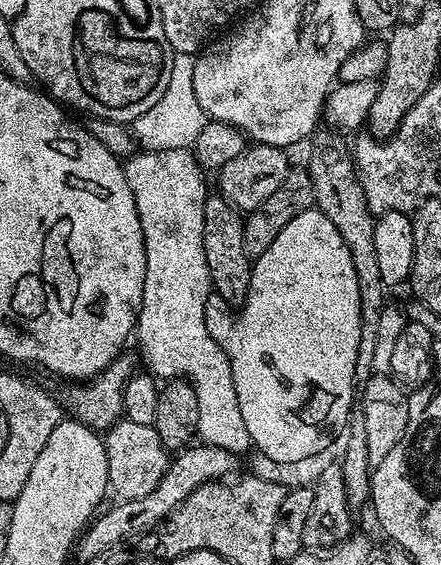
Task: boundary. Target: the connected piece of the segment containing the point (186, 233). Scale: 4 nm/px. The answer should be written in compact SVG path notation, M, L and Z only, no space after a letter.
M148 149L135 152L134 156L125 158L124 168L128 187L132 187L132 195L136 203L136 211L140 215L140 225L144 235L144 251L146 252L146 270L144 271L144 295L142 296L142 306L138 312L138 323L136 326L136 341L142 347L142 355L146 359L145 368L149 370L155 378L158 379L185 379L189 381L190 386L196 391L196 401L200 403L200 419L198 420L197 436L205 444L212 447L220 447L224 451L241 455L247 448L251 448L252 442L248 435L248 427L244 427L244 415L240 415L240 399L236 399L236 383L232 379L232 367L226 357L226 351L222 350L213 339L213 333L207 330L207 324L204 323L204 307L208 302L208 297L212 292L210 284L210 272L208 271L208 259L204 255L204 211L206 210L206 199L208 190L206 190L206 181L204 170L199 165L198 160L194 158L190 149L169 149L160 151L159 149Z

